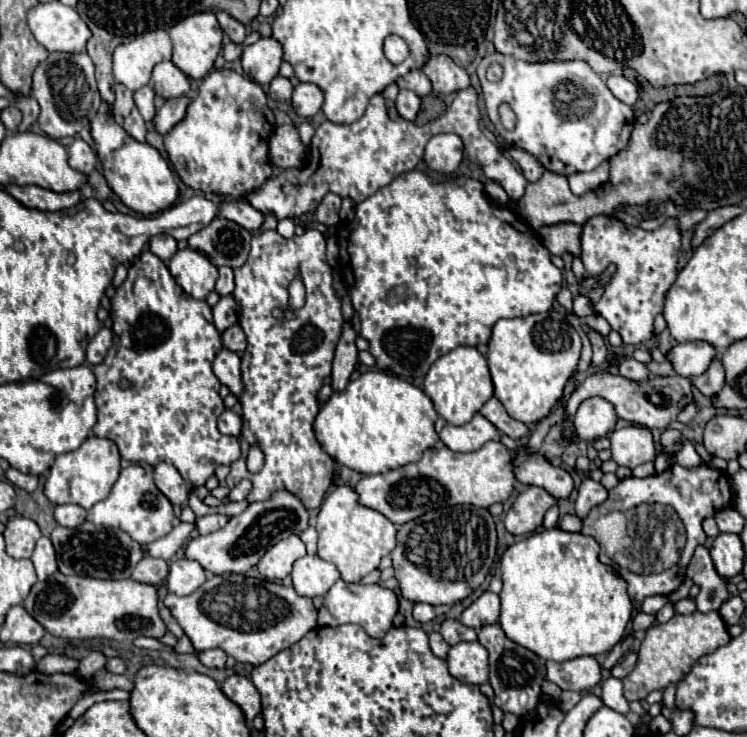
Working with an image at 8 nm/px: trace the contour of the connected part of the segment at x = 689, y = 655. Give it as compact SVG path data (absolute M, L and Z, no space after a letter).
M692 613L692 615L674 615L668 623L656 623L646 631L642 647L638 651L636 669L624 677L624 697L628 701L642 701L650 691L666 689L670 683L678 683L702 655L712 653L714 649L730 641L728 627L720 613Z

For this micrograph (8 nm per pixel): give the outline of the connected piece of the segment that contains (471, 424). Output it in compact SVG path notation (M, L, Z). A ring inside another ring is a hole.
M476 413L472 421L468 421L466 425L456 427L446 423L444 429L440 431L440 439L452 451L466 453L466 451L478 451L486 441L498 441L500 433L488 419Z

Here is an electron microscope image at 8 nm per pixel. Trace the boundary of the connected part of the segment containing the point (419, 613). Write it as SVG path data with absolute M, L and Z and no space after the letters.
M416 603L414 605L414 619L418 623L428 623L432 621L435 617L445 615L450 610L447 605L428 605L428 603Z

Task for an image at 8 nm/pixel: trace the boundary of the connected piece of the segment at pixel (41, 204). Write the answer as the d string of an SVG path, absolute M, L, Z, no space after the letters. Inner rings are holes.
M6 185L6 193L10 193L16 201L20 201L28 209L40 209L40 211L62 211L72 205L80 203L80 193L54 193L36 185Z

